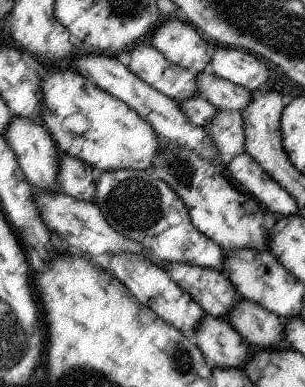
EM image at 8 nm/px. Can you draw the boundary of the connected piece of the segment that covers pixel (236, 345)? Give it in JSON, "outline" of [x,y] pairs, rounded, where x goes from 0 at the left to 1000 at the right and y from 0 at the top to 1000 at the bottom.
{"outline":[[[672,809],[630,879],[669,912],[685,948],[793,953],[823,899],[744,824]]]}

